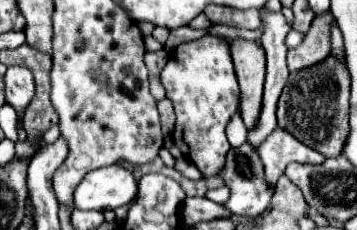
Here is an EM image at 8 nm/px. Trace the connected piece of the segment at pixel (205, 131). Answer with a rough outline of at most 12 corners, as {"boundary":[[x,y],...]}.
{"boundary":[[227,40],[177,46],[161,84],[173,144],[203,178],[231,148],[239,108]]}

